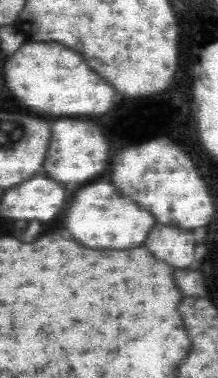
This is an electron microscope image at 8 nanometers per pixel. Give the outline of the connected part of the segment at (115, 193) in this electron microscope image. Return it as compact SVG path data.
M109 182L81 188L63 216L63 228L71 236L77 236L81 244L89 244L89 248L137 248L137 244L143 244L147 238L153 224L155 217L147 209L129 200L121 189Z

